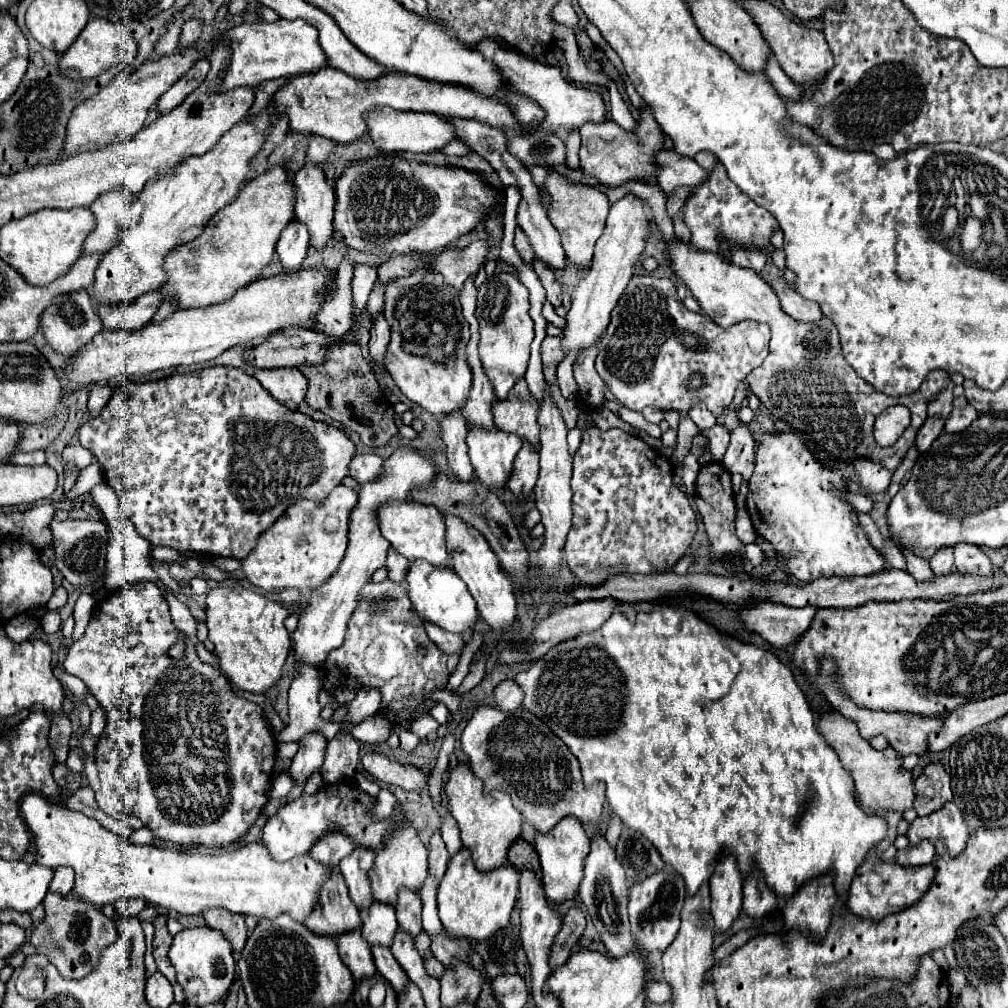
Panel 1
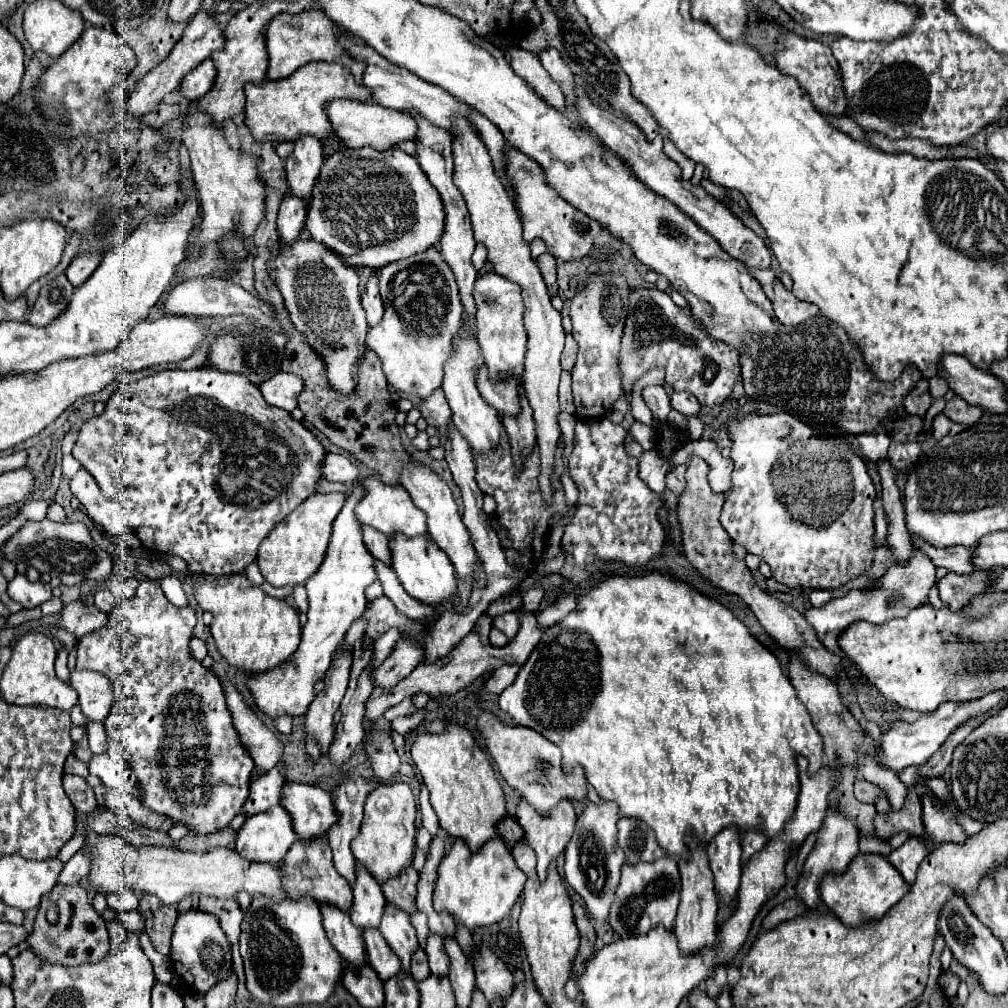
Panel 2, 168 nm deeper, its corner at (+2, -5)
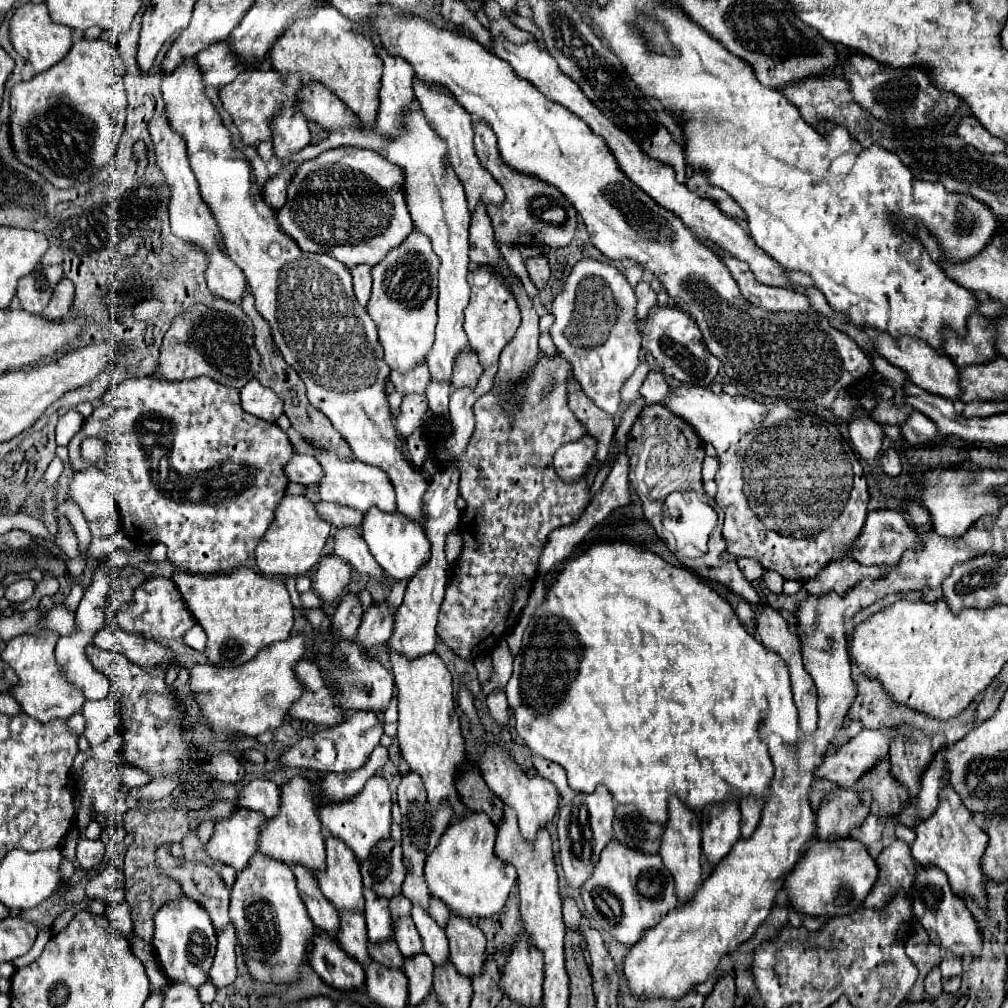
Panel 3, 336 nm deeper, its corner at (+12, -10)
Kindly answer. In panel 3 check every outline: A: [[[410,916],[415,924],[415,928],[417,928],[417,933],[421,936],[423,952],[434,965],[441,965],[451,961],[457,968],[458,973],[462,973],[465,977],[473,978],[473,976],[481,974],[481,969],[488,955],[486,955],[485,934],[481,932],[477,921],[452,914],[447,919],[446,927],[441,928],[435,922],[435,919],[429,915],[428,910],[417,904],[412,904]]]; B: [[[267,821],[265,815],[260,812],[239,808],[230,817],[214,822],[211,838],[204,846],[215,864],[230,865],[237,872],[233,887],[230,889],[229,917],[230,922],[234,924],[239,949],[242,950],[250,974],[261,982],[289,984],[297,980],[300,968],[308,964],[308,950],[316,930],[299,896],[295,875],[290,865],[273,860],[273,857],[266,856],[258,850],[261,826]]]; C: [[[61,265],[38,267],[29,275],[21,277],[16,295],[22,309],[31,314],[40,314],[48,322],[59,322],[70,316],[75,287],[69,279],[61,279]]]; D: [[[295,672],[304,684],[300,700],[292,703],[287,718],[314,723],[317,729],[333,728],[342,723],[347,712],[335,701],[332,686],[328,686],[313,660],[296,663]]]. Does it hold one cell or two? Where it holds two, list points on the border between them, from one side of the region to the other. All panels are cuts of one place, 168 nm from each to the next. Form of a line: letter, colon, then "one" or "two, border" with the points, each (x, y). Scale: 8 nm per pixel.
A: two, border (444, 928), (448, 947), (448, 960)
B: two, border (258, 850), (243, 868), (236, 871)
C: two, border (61, 279), (54, 286), (51, 298), (40, 311), (40, 314)
D: one

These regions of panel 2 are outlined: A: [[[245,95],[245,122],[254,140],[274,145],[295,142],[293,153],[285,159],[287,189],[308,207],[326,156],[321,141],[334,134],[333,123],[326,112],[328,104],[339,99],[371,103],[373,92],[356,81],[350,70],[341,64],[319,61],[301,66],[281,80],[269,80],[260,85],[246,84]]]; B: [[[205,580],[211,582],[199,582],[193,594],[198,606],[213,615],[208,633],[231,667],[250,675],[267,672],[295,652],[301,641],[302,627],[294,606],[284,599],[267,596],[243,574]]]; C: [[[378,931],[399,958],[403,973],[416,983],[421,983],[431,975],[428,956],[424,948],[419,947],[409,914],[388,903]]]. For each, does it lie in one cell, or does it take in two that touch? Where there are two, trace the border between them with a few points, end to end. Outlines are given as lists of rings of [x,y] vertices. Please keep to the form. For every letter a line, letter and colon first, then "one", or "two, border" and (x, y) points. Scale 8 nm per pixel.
A: two, border (294, 141), (305, 134), (314, 135), (320, 141)
B: one
C: two, border (418, 946), (411, 954), (410, 974), (412, 976)

